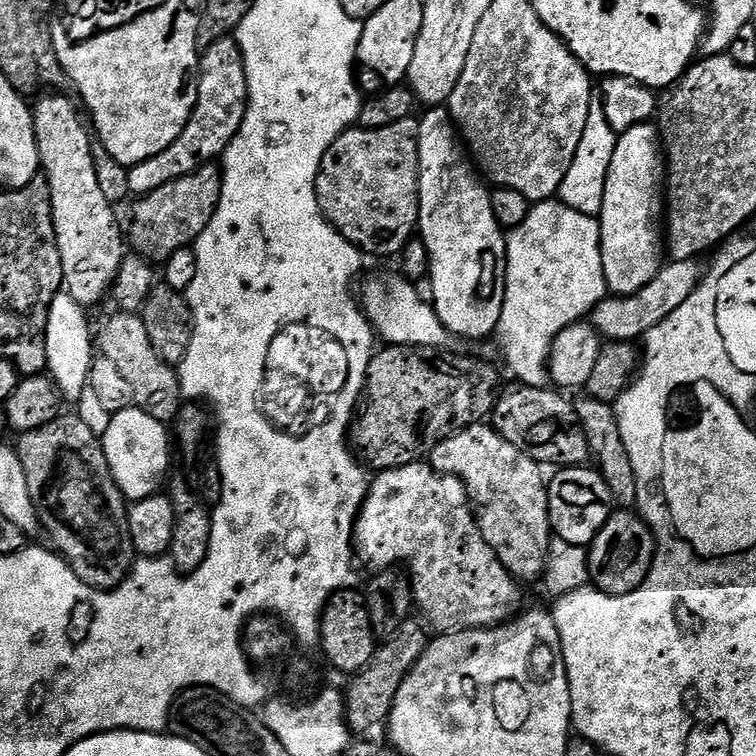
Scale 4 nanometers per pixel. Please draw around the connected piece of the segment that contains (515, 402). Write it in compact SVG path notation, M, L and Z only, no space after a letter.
M519 382L513 385L513 388L505 387L497 395L496 407L493 408L490 417L491 427L496 429L499 436L506 438L506 442L518 446L518 450L525 452L541 466L547 464L580 466L584 459L589 459L586 434L580 425L575 403L564 397L567 395L548 386L532 388Z

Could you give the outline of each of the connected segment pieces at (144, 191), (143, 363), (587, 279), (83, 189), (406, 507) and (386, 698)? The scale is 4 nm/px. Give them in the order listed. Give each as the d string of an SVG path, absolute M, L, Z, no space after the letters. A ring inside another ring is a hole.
M224 36L203 49L202 60L204 64L212 66L212 74L201 73L195 81L196 105L180 137L166 150L162 150L162 154L154 154L154 158L146 158L146 162L138 162L127 169L128 191L133 197L149 196L154 190L166 186L166 182L174 182L186 174L196 172L204 164L213 163L217 158L223 157L224 152L231 146L233 138L238 134L248 109L246 66L242 58L240 43L232 36Z
M114 313L104 324L100 336L98 332L98 348L101 355L112 360L116 368L128 377L133 386L133 398L137 405L148 410L165 408L171 414L179 413L182 407L180 382L177 369L166 361L157 352L157 345L151 338L143 317L135 314ZM145 380L145 384L143 384Z
M536 202L529 207L526 222L511 229L506 238L512 241L512 272L506 270L506 290L508 308L502 306L500 323L508 320L532 320L540 328L540 336L548 332L558 334L564 328L564 316L568 312L581 312L587 317L592 309L605 299L608 283L604 281L602 270L602 250L600 249L600 221L595 216L587 216L578 210L570 210L559 202Z
M52 96L45 100L43 106L35 105L33 107L33 124L35 126L35 140L39 150L39 158L41 169L44 171L44 178L48 182L48 189L51 191L51 208L52 208L52 221L54 222L54 234L58 242L58 254L62 258L62 274L64 275L64 288L66 292L85 310L92 310L92 307L99 302L100 299L107 297L113 288L116 281L116 276L119 274L120 267L123 264L126 255L126 236L122 231L122 224L116 221L117 209L106 198L106 194L102 194L102 186L98 186L98 174L96 163L93 160L94 144L91 144L91 133L87 132L85 126L82 124L73 104L62 96Z
M428 462L401 468L389 466L369 483L368 497L354 525L354 556L371 570L392 570L408 564L415 607L418 612L420 608L423 623L429 629L437 628L435 631L440 634L466 628L495 628L513 619L522 608L521 585L482 538L464 483L456 476L436 471Z
M415 619L404 620L396 633L377 647L367 668L361 669L347 681L349 684L344 696L344 719L348 723L349 733L368 732L379 724L381 727L382 722L387 721L392 702L402 682L422 658L430 643L429 629L419 619Z

